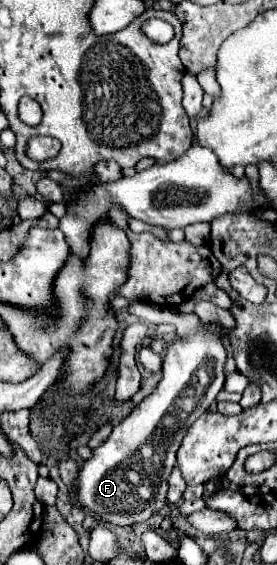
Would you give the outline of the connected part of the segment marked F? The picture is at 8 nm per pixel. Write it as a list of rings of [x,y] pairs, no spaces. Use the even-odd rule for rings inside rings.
[[[197,328],[187,338],[177,338],[173,344],[169,344],[165,358],[163,358],[163,378],[161,378],[161,382],[157,384],[157,388],[147,398],[143,398],[133,408],[133,412],[127,418],[123,418],[119,424],[113,426],[111,436],[99,448],[93,450],[89,460],[85,460],[83,468],[77,472],[75,488],[69,496],[69,502],[75,508],[91,510],[103,522],[117,524],[117,526],[133,526],[133,524],[147,522],[159,510],[167,508],[167,490],[169,490],[167,478],[169,478],[169,474],[175,466],[175,454],[181,446],[181,440],[183,440],[187,428],[203,412],[207,412],[207,408],[215,402],[217,394],[223,390],[225,360],[221,360],[221,358],[227,358],[227,350],[223,346],[223,334],[221,332]],[[199,366],[201,366],[201,372],[213,374],[213,380],[209,382],[209,386],[199,384],[199,378],[197,378]]]

